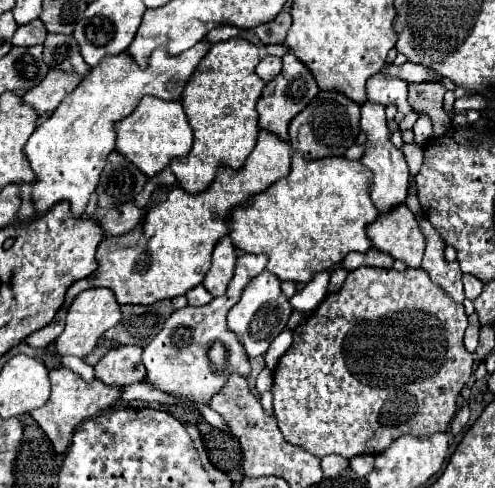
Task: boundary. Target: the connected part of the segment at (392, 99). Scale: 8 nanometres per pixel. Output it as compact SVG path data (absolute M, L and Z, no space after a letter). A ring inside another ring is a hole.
M381 72L367 80L367 100L383 104L383 106L393 104L403 114L411 110L407 102L407 82L399 78L385 78Z

